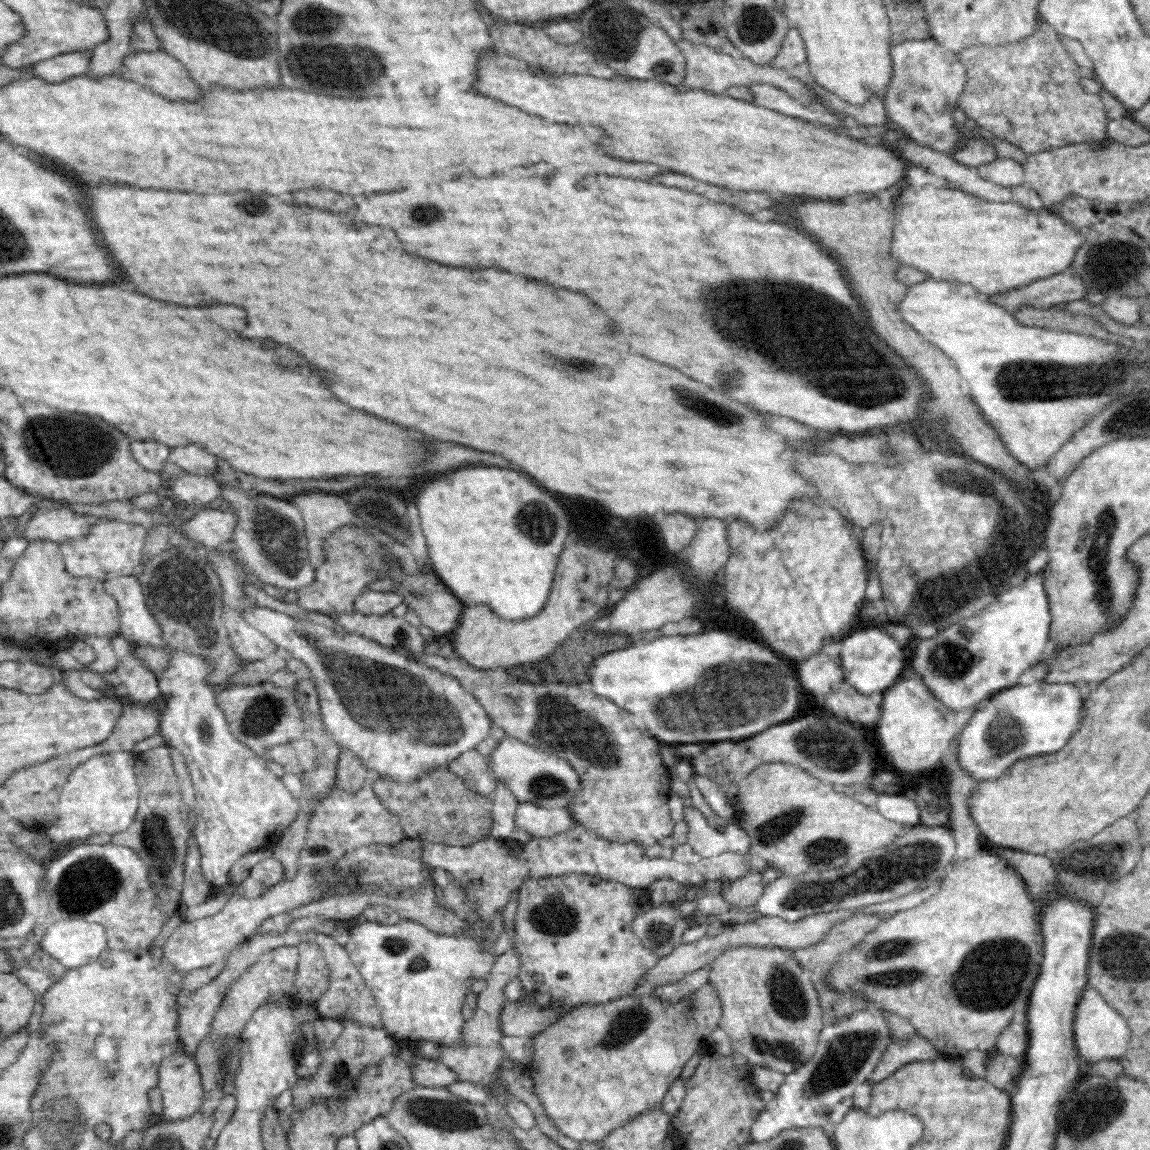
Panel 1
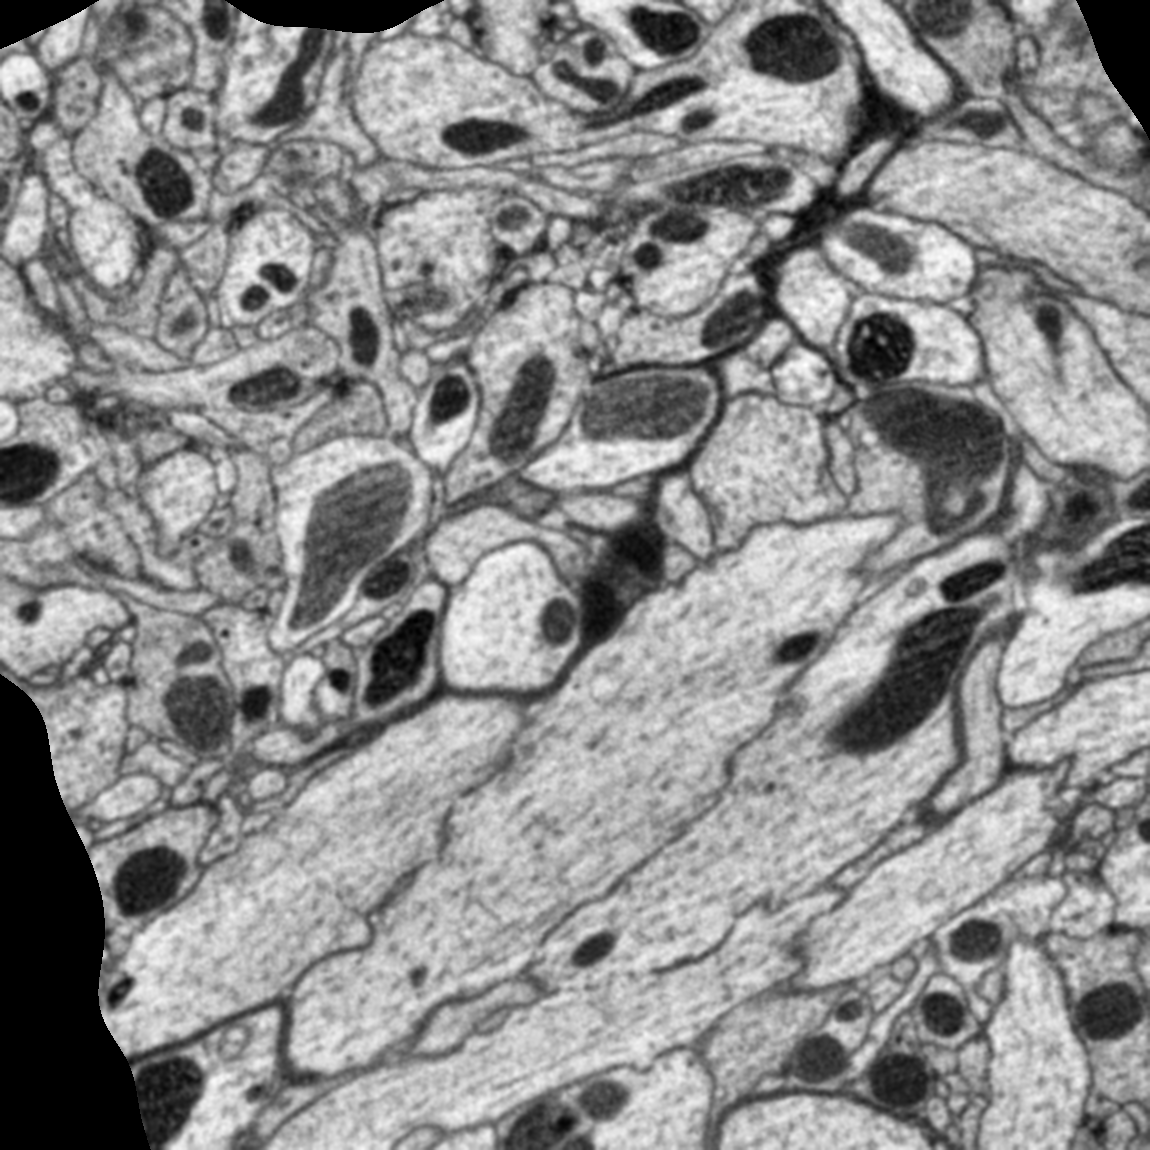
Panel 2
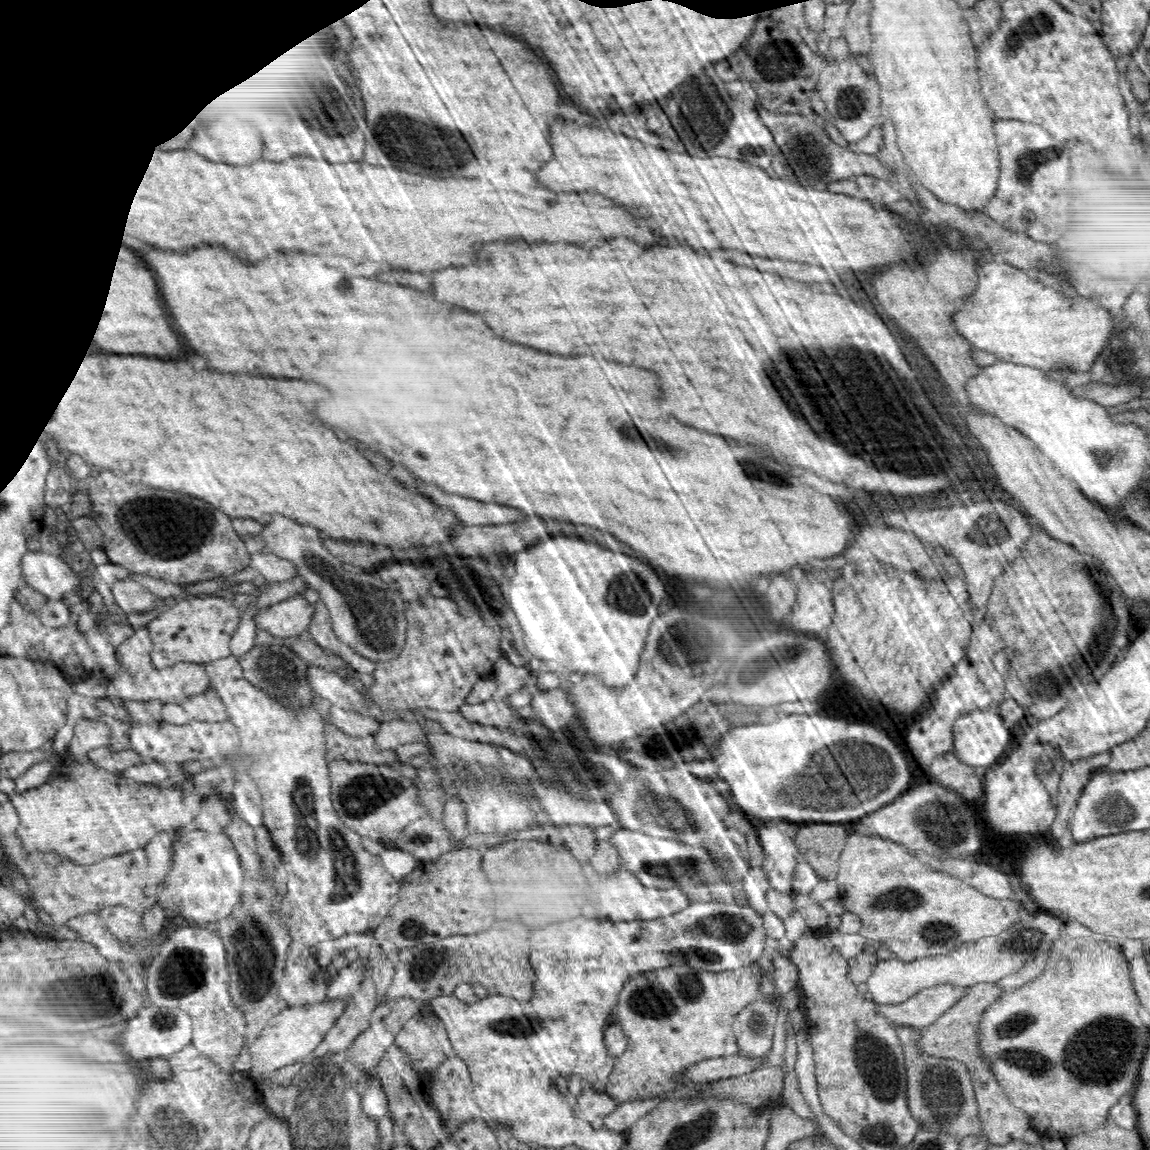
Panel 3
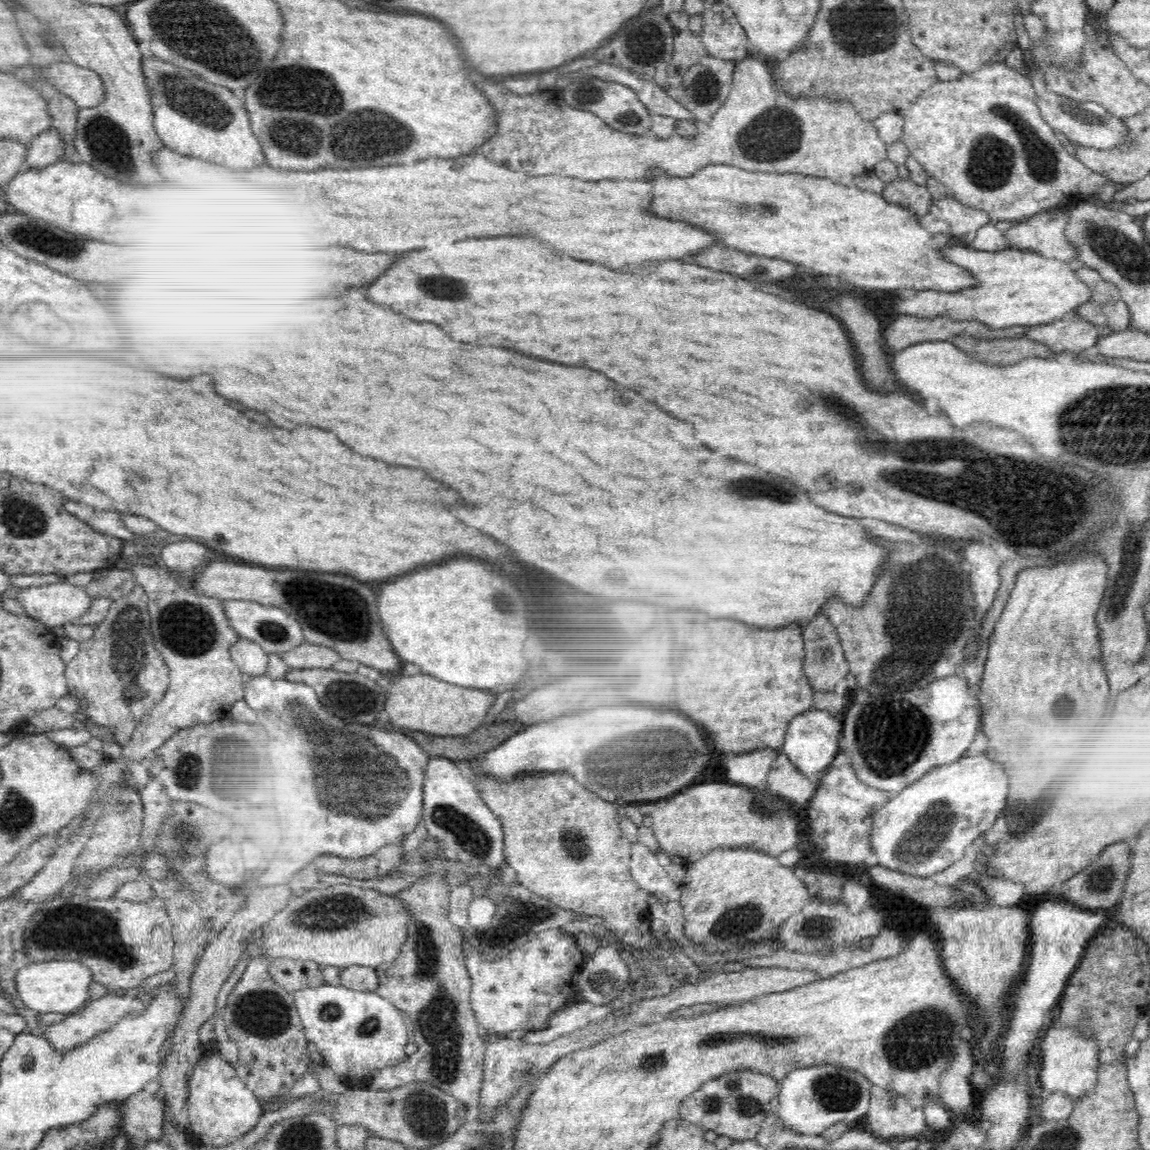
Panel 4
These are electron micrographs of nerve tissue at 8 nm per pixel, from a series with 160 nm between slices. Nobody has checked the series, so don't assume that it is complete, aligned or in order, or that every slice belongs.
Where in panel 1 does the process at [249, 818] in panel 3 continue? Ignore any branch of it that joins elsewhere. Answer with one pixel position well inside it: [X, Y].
[142, 684]

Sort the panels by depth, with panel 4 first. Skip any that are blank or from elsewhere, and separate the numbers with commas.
4, 2, 1, 3

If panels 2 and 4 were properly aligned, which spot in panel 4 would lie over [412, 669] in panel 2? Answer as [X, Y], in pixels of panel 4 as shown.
[346, 602]

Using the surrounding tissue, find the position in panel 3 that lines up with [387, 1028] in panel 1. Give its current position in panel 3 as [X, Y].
[485, 1114]

